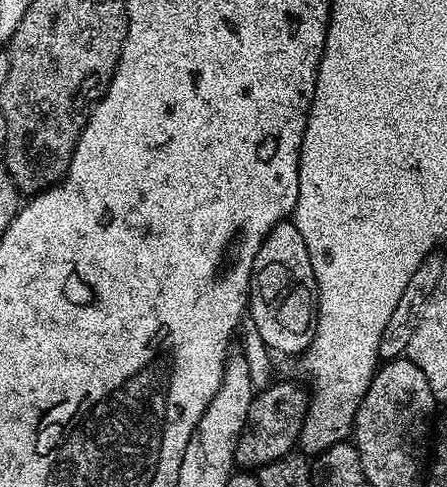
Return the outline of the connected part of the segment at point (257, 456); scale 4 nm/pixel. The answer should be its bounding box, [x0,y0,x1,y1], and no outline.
[237,382,307,470]

